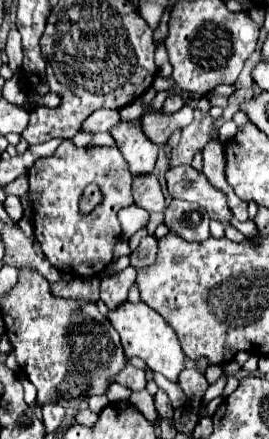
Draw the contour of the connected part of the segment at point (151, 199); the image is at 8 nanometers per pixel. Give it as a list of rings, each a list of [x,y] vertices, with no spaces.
[[[138,174],[138,178],[132,180],[132,194],[134,194],[134,202],[140,208],[148,212],[164,210],[164,194],[154,174]]]

